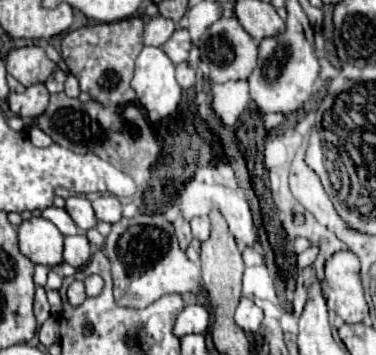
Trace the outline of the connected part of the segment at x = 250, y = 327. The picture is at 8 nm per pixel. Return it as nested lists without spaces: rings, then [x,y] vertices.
[[[242,298],[236,310],[236,324],[246,332],[252,334],[260,328],[262,324],[262,310],[248,298]]]

